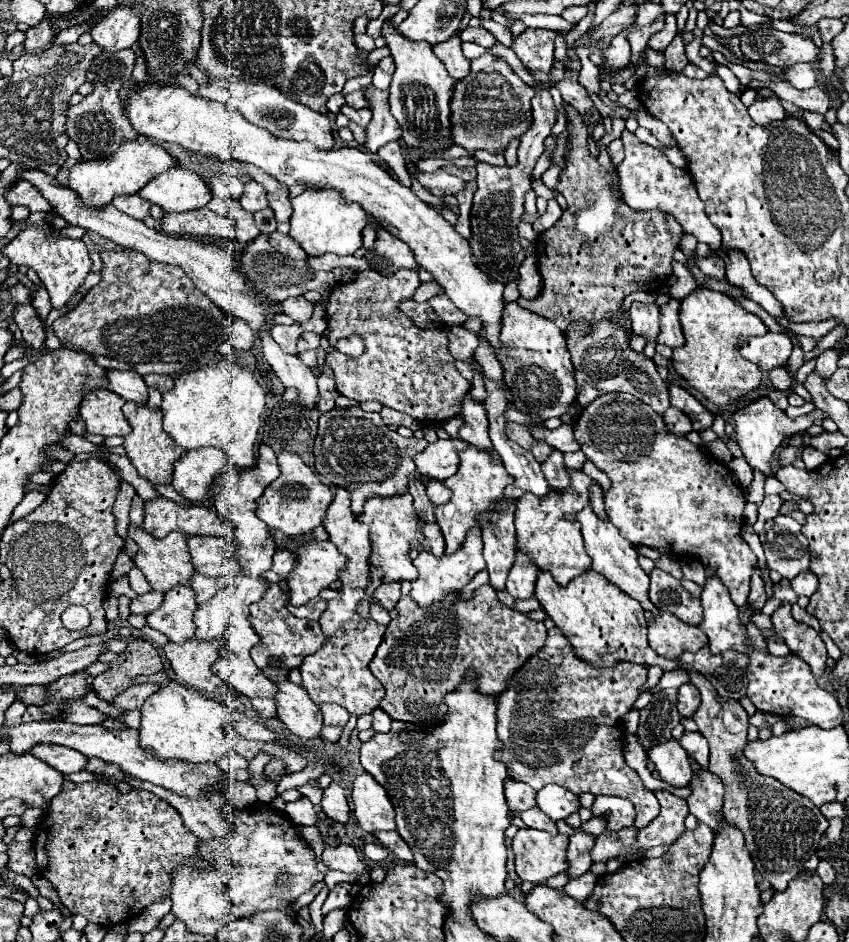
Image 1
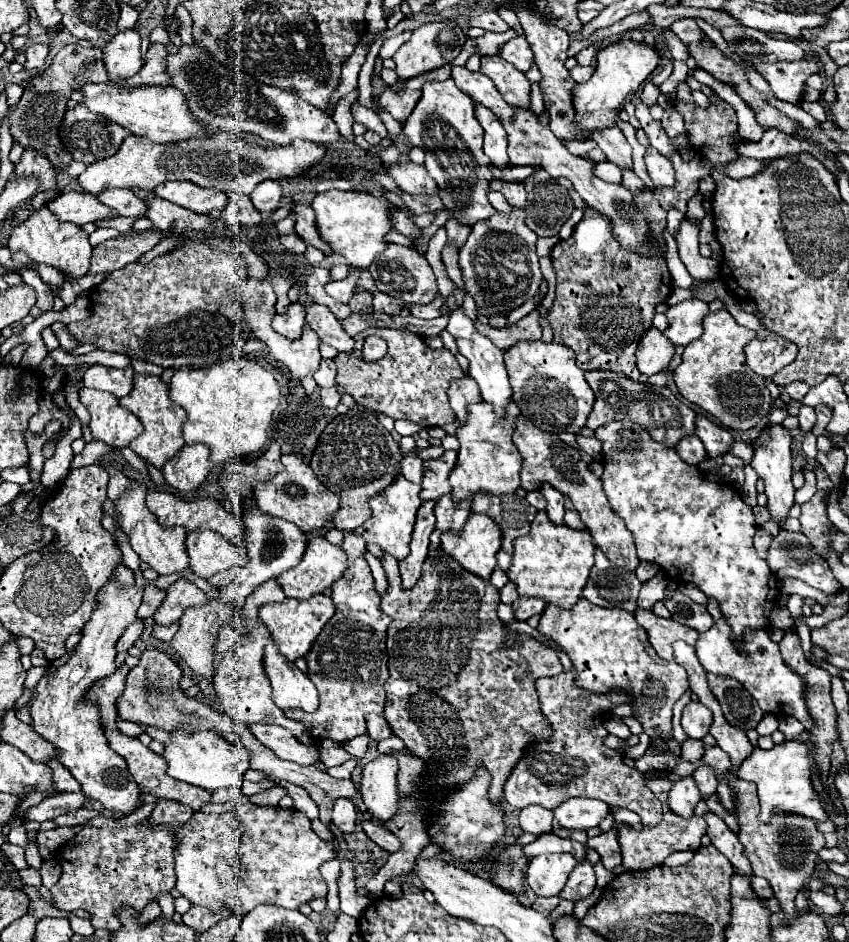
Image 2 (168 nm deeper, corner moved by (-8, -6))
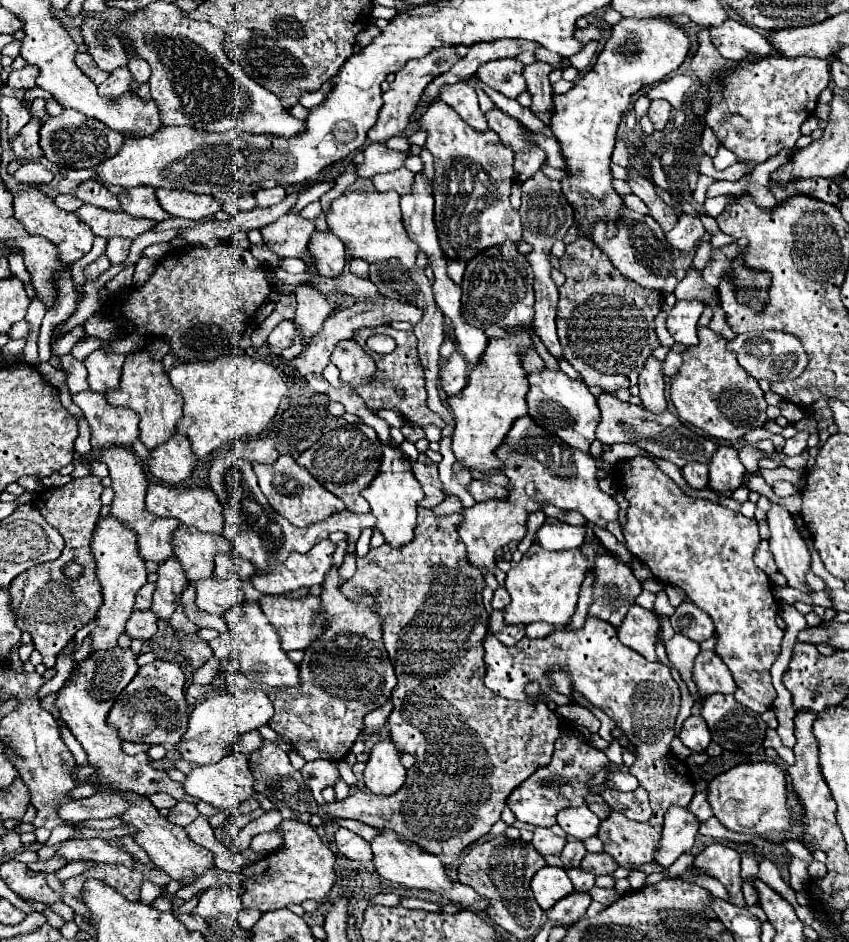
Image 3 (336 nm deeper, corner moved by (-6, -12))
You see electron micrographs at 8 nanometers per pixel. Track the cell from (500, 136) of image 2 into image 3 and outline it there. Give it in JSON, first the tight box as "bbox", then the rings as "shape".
{"bbox":[440,82,488,130],"shape":[[[466,82],[444,86],[440,90],[440,98],[450,104],[470,126],[474,126],[476,130],[488,130],[486,116],[478,104],[478,96],[470,86],[466,86]]]}

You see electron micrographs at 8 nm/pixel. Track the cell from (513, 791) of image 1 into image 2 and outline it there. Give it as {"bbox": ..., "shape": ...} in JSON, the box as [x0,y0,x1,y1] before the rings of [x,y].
{"bbox":[520,806,552,834],"shape":[[[528,806],[520,812],[520,828],[530,834],[550,834],[552,832],[552,812],[542,806]]]}

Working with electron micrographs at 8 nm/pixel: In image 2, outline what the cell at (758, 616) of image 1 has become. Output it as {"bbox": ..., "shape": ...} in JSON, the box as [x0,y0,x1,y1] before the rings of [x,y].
{"bbox":[786,594,805,618],"shape":[[[792,594],[790,596],[790,599],[787,602],[786,606],[789,610],[792,618],[799,616],[802,613],[802,607],[804,605],[804,600],[805,600],[805,597],[802,597],[797,594]]]}

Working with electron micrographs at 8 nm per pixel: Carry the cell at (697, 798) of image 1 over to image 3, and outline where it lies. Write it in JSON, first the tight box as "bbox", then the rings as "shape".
{"bbox":[694,842,744,906],"shape":[[[714,842],[706,846],[694,860],[694,866],[706,870],[710,876],[718,878],[732,896],[732,904],[744,906],[742,896],[742,876],[740,876],[740,856],[730,846]]]}

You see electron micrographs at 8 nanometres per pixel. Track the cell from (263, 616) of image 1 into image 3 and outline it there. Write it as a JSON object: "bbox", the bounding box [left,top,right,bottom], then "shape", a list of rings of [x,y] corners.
{"bbox":[258,596,324,652],"shape":[[[262,596],[258,604],[276,628],[284,652],[308,648],[322,632],[324,614],[320,612],[320,598],[286,600],[284,596]]]}

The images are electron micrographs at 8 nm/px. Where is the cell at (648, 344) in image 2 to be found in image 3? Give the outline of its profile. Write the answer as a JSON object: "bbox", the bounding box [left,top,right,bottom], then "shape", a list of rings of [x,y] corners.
{"bbox":[638,356,666,412],"shape":[[[648,356],[644,362],[644,368],[638,376],[638,388],[642,404],[652,412],[664,412],[666,410],[666,398],[664,398],[664,372],[662,372],[662,360]]]}

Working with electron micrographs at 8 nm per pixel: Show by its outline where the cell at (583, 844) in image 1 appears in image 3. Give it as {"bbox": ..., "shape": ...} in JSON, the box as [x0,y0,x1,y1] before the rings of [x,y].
{"bbox":[548,892,592,926],"shape":[[[572,892],[572,894],[564,896],[562,900],[558,900],[548,910],[548,918],[556,920],[560,926],[568,926],[572,922],[578,922],[584,916],[590,902],[592,902],[592,898],[588,892]]]}

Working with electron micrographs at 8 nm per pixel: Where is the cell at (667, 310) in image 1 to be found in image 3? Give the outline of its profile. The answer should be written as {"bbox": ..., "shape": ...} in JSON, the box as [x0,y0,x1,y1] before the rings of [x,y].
{"bbox":[666,300,704,346],"shape":[[[678,300],[666,320],[670,336],[684,346],[694,346],[698,342],[696,328],[698,328],[698,318],[702,310],[704,310],[704,304],[698,300]]]}

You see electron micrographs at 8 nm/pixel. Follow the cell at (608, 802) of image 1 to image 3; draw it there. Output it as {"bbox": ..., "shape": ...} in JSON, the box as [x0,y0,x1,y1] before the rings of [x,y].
{"bbox":[580,852,618,876],"shape":[[[588,852],[580,864],[580,868],[584,868],[586,872],[592,872],[594,876],[602,876],[602,874],[610,874],[618,868],[616,860],[612,860],[612,856],[608,856],[606,852]]]}

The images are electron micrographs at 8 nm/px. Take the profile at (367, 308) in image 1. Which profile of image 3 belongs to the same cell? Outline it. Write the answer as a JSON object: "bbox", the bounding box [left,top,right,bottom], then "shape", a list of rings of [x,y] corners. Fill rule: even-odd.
{"bbox":[354,332,444,428],"shape":[[[394,332],[394,340],[396,340],[396,350],[386,356],[376,354],[366,348],[370,358],[376,362],[376,372],[374,372],[372,380],[368,380],[366,384],[354,386],[354,392],[366,402],[368,410],[374,414],[378,414],[380,410],[394,410],[394,412],[402,414],[402,418],[410,424],[416,424],[422,428],[428,424],[434,424],[438,428],[444,428],[444,420],[440,416],[436,416],[436,412],[432,412],[426,404],[426,388],[424,388],[426,378],[424,378],[424,370],[418,360],[418,354],[416,354],[414,332]],[[396,386],[400,386],[404,390],[402,396],[396,392]]]}

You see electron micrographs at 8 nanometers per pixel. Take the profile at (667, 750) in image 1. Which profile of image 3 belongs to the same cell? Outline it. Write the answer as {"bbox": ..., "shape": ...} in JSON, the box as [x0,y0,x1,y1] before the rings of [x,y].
{"bbox":[654,804,700,868],"shape":[[[678,804],[670,806],[664,814],[664,830],[654,860],[664,868],[670,866],[682,852],[692,848],[698,828],[700,822],[688,808],[680,808]]]}

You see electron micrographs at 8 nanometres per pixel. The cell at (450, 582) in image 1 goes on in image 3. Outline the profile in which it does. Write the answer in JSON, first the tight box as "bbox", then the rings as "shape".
{"bbox":[458,416,618,572],"shape":[[[530,416],[516,420],[508,432],[508,444],[500,448],[500,458],[508,460],[504,474],[510,478],[508,504],[490,500],[462,510],[464,520],[458,524],[458,536],[466,546],[466,558],[470,566],[480,572],[494,572],[498,568],[498,552],[510,542],[520,542],[526,534],[526,518],[530,512],[542,508],[544,502],[562,510],[580,512],[586,522],[606,528],[610,522],[618,522],[618,502],[598,488],[596,462],[582,450],[564,444],[558,436],[544,432]]]}

